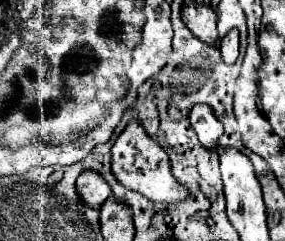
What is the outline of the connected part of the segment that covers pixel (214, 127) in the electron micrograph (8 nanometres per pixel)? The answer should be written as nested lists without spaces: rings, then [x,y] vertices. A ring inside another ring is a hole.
[[[198,103],[190,109],[188,119],[190,119],[190,125],[194,127],[198,139],[202,141],[202,145],[206,145],[208,149],[216,147],[216,141],[222,135],[222,123],[216,119],[214,109],[210,105]]]

